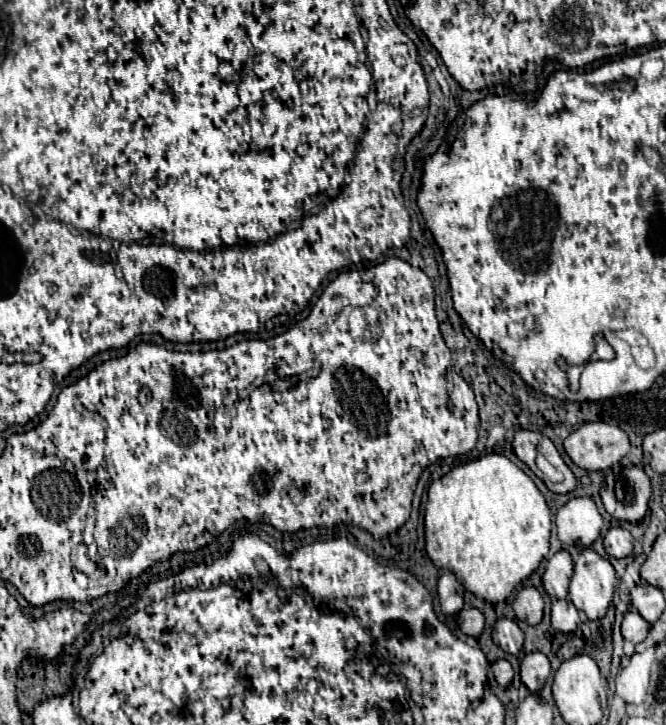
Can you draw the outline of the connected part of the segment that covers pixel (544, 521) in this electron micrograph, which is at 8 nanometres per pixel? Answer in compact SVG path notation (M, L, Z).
M485 455L465 465L453 467L447 475L433 481L425 505L425 549L437 569L449 569L457 581L475 597L491 603L505 601L549 553L551 511L545 497L515 463L505 455Z

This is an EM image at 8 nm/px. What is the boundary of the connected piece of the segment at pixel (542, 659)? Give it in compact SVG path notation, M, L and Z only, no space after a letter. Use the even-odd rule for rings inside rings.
M539 651L527 653L525 659L521 661L521 681L527 685L531 693L539 693L549 675L551 675L551 665L543 653Z

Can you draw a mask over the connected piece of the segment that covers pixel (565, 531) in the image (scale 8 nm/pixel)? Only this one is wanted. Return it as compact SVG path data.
M575 497L557 511L555 525L561 543L591 547L601 535L603 517L589 497Z

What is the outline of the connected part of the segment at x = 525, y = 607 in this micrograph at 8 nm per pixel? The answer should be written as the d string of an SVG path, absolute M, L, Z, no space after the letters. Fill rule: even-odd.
M525 587L517 593L513 601L513 611L519 621L527 625L537 625L543 619L543 597L535 587Z

